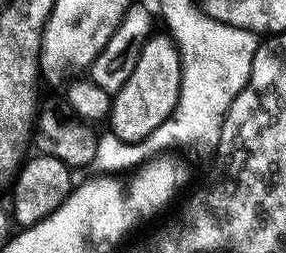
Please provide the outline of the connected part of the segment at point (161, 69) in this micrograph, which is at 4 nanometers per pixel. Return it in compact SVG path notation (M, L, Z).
M154 33L143 45L131 77L112 96L113 105L108 108L107 123L111 131L124 142L138 143L145 139L163 121L171 117L179 101L181 88L181 52L168 34Z

